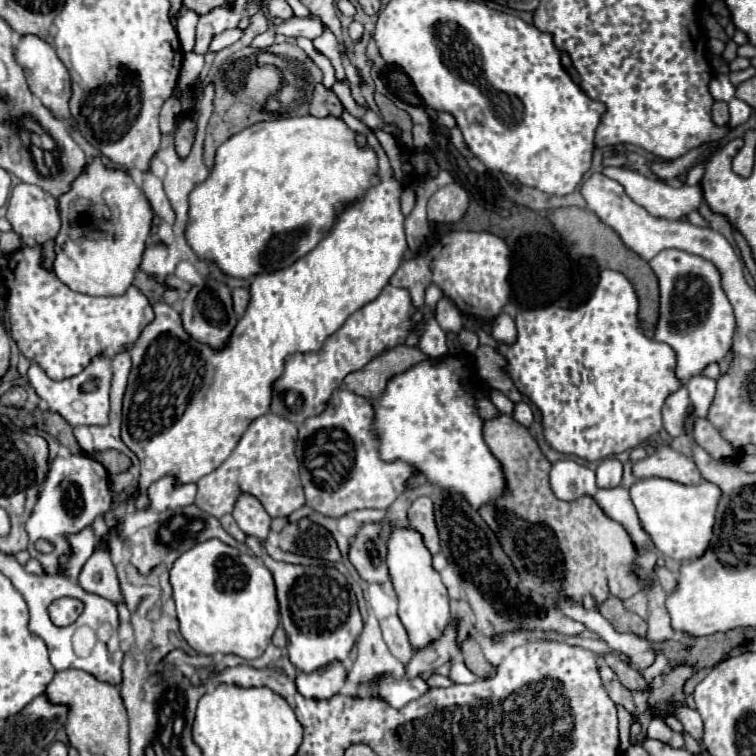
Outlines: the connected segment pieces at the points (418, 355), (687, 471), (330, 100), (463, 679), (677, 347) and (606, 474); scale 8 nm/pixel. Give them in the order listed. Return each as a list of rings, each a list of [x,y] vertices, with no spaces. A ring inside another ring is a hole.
[[[402,345],[394,347],[390,351],[384,351],[382,355],[376,355],[370,363],[366,363],[362,371],[354,371],[346,375],[344,387],[354,391],[356,395],[376,401],[382,395],[386,381],[392,375],[402,373],[424,359],[426,355],[418,347],[402,347]]]
[[[660,445],[646,459],[634,461],[632,475],[638,479],[662,477],[662,479],[684,483],[684,485],[696,485],[702,481],[696,463],[690,457],[674,451],[670,445]]]
[[[318,83],[318,87],[314,87],[314,97],[310,103],[310,115],[316,117],[340,117],[344,111],[340,99],[334,95],[332,89],[326,89],[322,83]]]
[[[454,661],[450,665],[450,673],[448,673],[452,683],[474,683],[478,677],[462,663],[462,661]]]
[[[664,249],[648,263],[654,269],[658,283],[660,283],[660,321],[658,321],[658,329],[656,329],[654,339],[668,343],[676,351],[678,379],[690,379],[694,375],[700,375],[708,363],[718,363],[732,347],[734,313],[732,313],[732,305],[722,289],[720,271],[712,261],[702,259],[698,255],[690,255],[680,249]]]
[[[604,459],[596,469],[596,485],[600,489],[618,487],[622,481],[622,461],[618,459]]]

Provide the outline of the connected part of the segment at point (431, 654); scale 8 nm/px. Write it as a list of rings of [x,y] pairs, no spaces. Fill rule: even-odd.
[[[450,621],[440,639],[418,649],[418,653],[412,657],[410,665],[406,667],[406,677],[412,679],[416,675],[430,673],[430,671],[442,667],[444,663],[458,659],[460,657],[460,643],[456,641],[456,631],[458,631],[456,621]]]

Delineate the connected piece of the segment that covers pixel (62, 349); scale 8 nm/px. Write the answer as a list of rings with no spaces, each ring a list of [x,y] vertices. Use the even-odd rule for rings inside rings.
[[[24,245],[16,253],[12,253],[10,263],[12,263],[10,267],[12,279],[6,283],[8,289],[6,309],[8,309],[10,335],[16,341],[20,353],[28,361],[38,363],[46,371],[46,375],[54,381],[62,381],[82,373],[88,367],[88,363],[98,355],[114,357],[122,351],[130,351],[138,341],[142,329],[154,321],[154,311],[146,295],[134,285],[130,285],[128,291],[118,297],[92,297],[92,295],[72,291],[54,275],[54,269],[42,267],[42,247]]]

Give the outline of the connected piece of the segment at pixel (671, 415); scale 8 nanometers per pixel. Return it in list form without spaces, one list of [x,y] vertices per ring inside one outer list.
[[[680,385],[678,391],[666,397],[662,407],[662,419],[664,419],[664,429],[668,431],[670,437],[678,437],[684,433],[684,417],[688,413],[688,407],[690,407],[690,399],[686,385]]]

